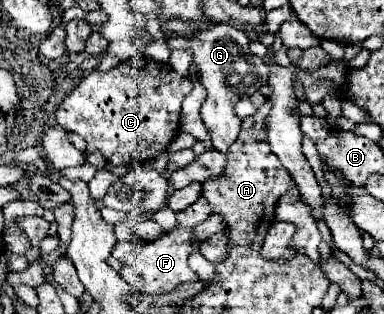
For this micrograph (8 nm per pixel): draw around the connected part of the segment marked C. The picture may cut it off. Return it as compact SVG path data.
M137 57L119 63L107 73L91 71L87 77L79 81L79 85L63 99L57 107L55 117L57 123L63 125L67 131L81 135L87 141L87 155L93 151L103 153L103 157L113 165L133 165L145 163L155 155L163 153L167 145L179 135L179 117L181 117L181 103L185 95L193 89L191 79L181 77L177 71L171 71L169 65L157 63L147 57Z

